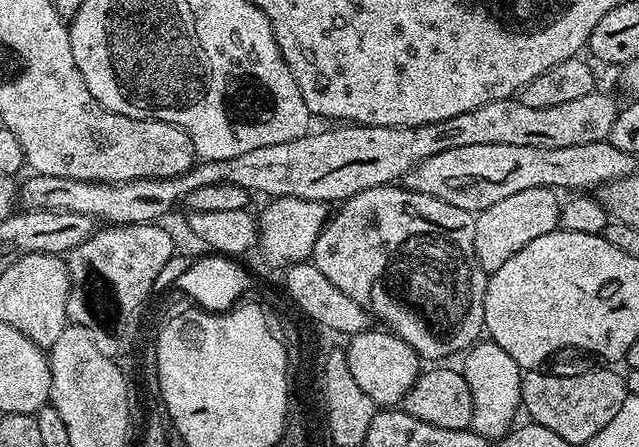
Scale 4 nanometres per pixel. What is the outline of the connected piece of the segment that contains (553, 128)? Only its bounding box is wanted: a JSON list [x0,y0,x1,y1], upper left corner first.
[20,92,620,226]

